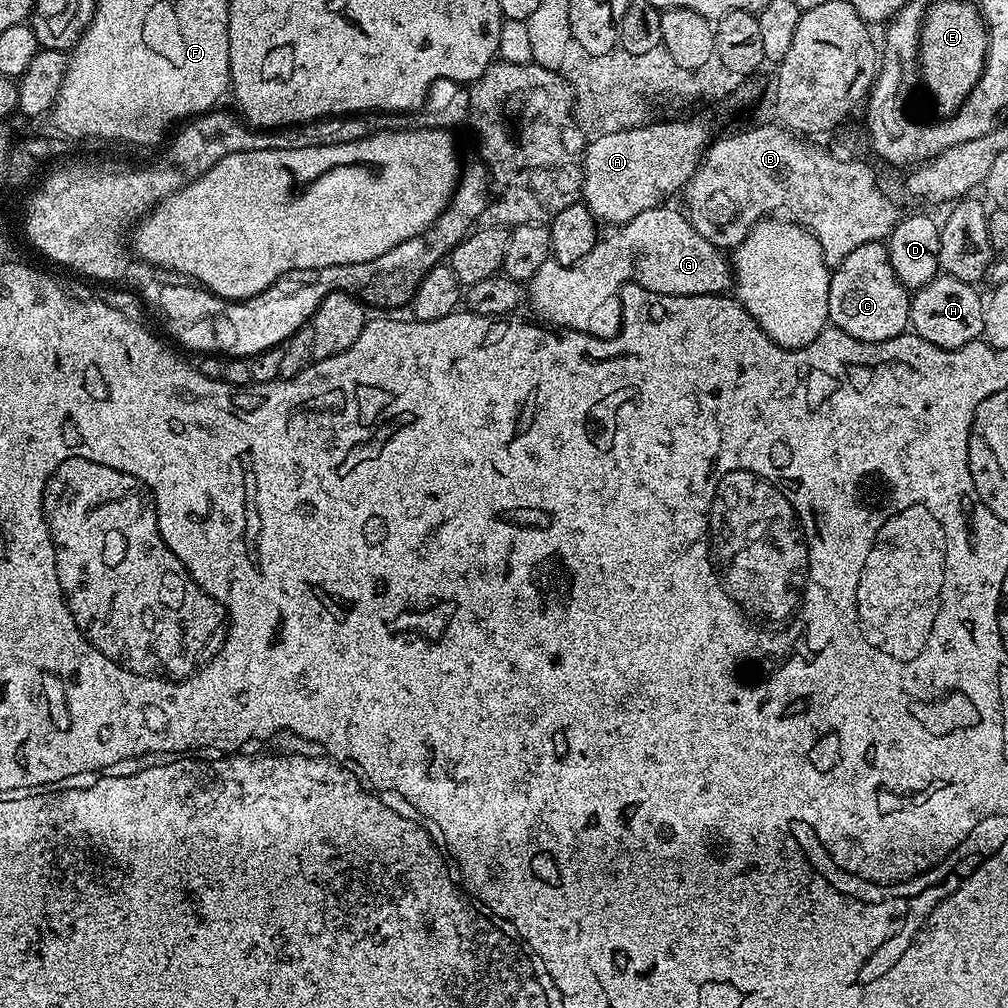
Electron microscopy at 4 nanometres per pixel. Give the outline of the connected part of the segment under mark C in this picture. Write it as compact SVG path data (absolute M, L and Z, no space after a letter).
M883 243L858 246L830 275L828 319L831 327L862 342L882 342L905 335L910 324L910 292L894 274L890 254Z

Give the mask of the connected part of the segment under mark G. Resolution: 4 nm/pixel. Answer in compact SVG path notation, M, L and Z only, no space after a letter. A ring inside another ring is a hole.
M657 206L642 210L630 222L617 227L608 237L597 239L591 252L587 252L576 264L560 264L549 258L538 266L538 274L527 281L526 296L532 300L532 308L549 325L559 326L573 332L587 332L600 340L610 340L620 333L622 327L621 292L625 284L640 284L646 290L671 296L715 296L724 294L733 287L734 268L723 251L715 248L698 230L694 230L691 219L679 207Z

